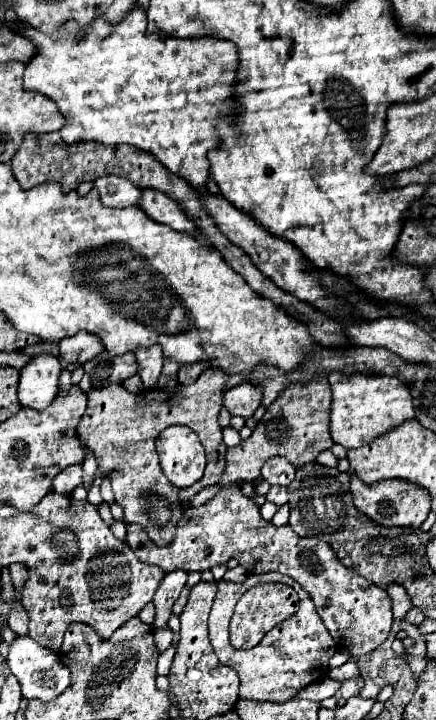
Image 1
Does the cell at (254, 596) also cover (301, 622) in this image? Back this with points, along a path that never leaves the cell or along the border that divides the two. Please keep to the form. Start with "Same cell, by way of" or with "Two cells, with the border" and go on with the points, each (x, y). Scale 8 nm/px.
Two cells, with the border (272, 629), (274, 627), (277, 627), (279, 624), (282, 624), (285, 620), (291, 618), (293, 614), (297, 613), (300, 599)

